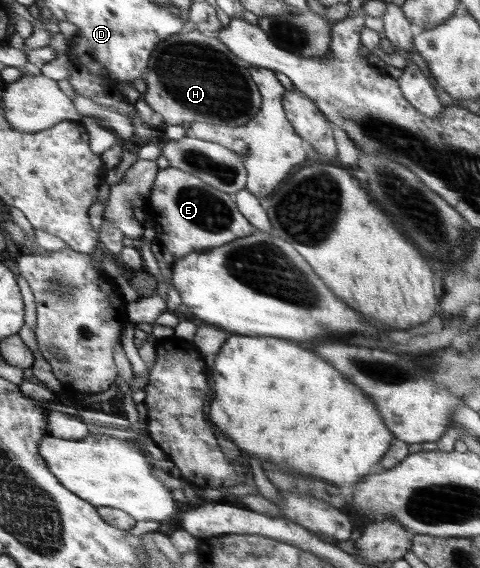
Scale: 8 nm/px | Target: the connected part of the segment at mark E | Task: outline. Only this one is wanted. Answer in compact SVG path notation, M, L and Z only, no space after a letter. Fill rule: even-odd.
M171 165L160 170L149 199L149 209L154 216L160 217L158 240L173 254L175 261L194 251L226 246L256 231L254 224L239 211L234 194L220 191L198 176Z

